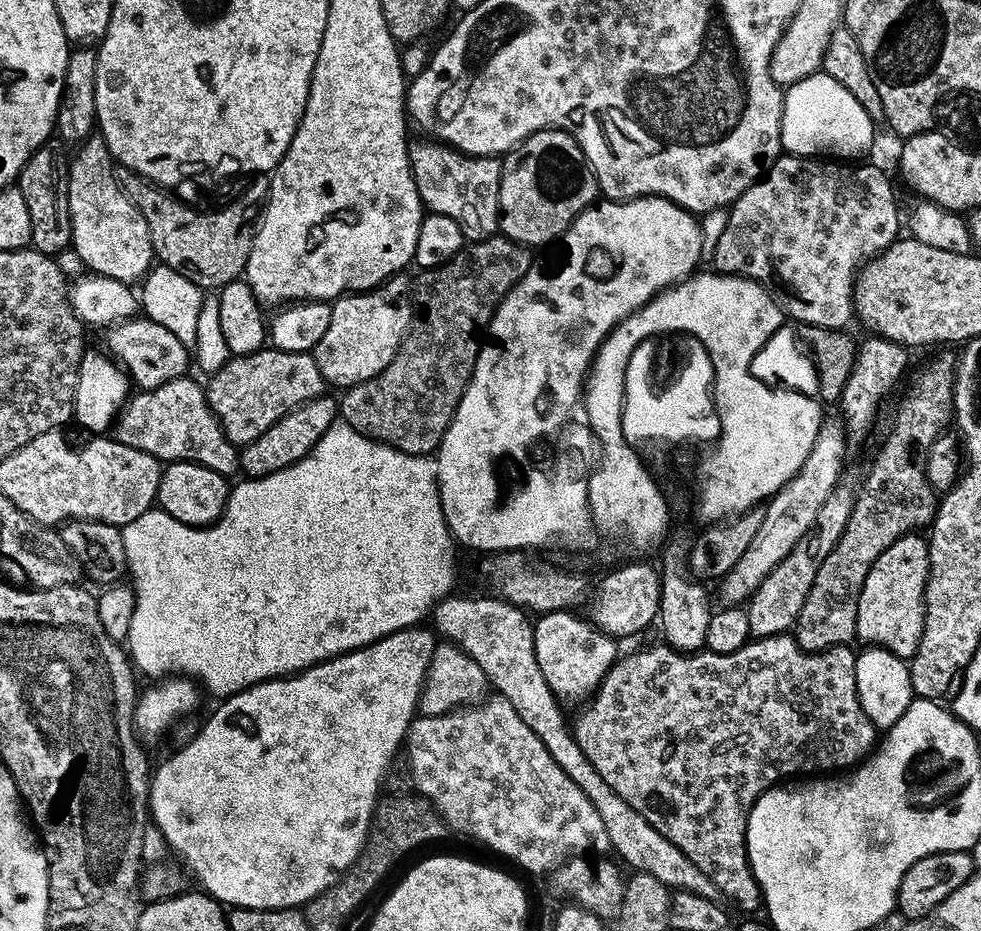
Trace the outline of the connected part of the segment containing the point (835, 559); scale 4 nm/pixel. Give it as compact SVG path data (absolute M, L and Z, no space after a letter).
M944 350L941 356L933 358L929 364L920 368L920 373L908 384L900 405L896 408L896 417L892 420L892 429L888 437L881 444L872 460L872 469L864 480L862 487L856 493L856 501L850 510L850 522L846 522L846 530L842 530L842 538L838 538L838 546L826 554L826 562L818 569L818 575L814 577L814 586L810 586L810 594L802 606L802 610L796 616L794 635L798 646L807 652L824 652L827 648L833 648L839 644L851 645L856 640L856 619L858 618L858 594L862 594L862 582L866 582L866 574L870 574L870 566L878 562L878 554L898 538L924 530L931 525L936 516L938 493L928 483L928 475L924 472L924 462L930 450L930 446L936 437L949 427L953 419L952 414L952 382L954 379L954 356L951 351Z

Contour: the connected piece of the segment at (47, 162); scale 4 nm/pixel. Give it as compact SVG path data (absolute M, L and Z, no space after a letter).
M45 146L39 148L24 163L18 177L18 187L22 198L26 198L26 210L30 210L31 247L46 256L56 258L60 252L72 247L72 223L70 222L70 202L68 201L69 157L64 157L65 149Z

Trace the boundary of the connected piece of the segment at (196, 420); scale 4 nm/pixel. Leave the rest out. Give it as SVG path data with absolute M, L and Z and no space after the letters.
M183 376L136 395L124 406L114 428L115 439L120 444L142 450L164 464L194 461L222 473L225 478L239 473L239 449L210 410L207 391L201 383L199 385L190 376Z

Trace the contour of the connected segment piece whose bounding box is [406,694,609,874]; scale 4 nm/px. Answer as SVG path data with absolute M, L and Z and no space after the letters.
M492 694L479 701L475 706L461 706L456 711L447 712L441 716L417 715L411 726L408 727L406 755L411 768L411 783L414 785L415 791L419 795L425 796L436 807L436 811L439 812L445 825L451 831L453 828L456 832L465 832L466 835L481 840L486 847L493 848L498 855L513 860L518 867L525 868L528 872L543 872L544 874L573 854L588 854L591 848L600 852L603 848L605 850L609 847L606 828L598 816L598 811L591 805L590 799L567 777L562 766L551 757L550 751L546 750L546 746L539 740L538 735L534 734L534 731L530 730L525 722L522 722L517 711L504 696Z

